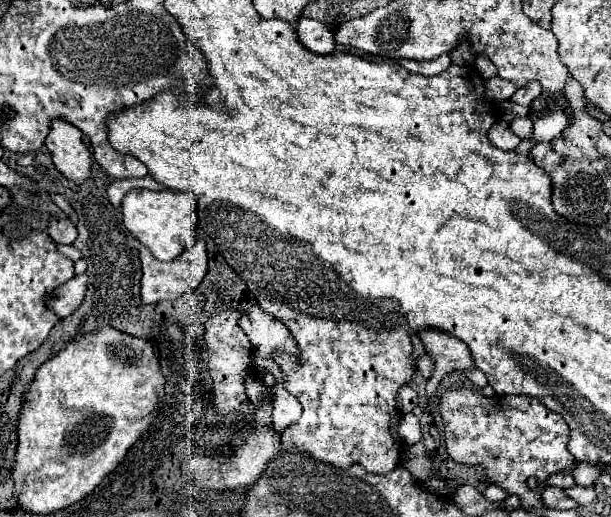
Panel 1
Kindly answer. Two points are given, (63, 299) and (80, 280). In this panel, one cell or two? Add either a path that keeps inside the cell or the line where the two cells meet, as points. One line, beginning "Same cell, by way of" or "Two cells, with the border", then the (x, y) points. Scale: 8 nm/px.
Same cell, by way of (74, 292)

